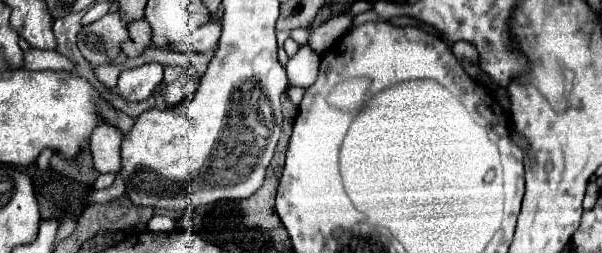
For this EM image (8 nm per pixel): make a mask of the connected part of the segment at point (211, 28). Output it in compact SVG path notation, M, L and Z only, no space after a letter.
M210 20L208 24L200 26L194 34L188 36L188 48L190 52L208 52L218 44L220 38L220 24Z

